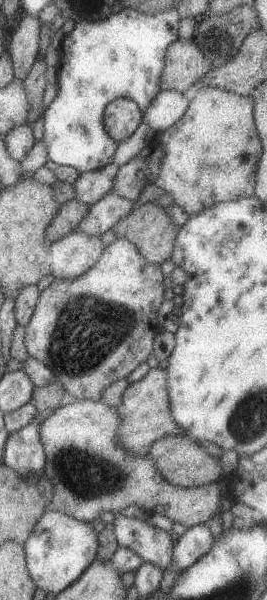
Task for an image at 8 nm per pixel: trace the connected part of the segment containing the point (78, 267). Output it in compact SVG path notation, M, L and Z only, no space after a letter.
M73 232L52 243L49 265L55 280L72 280L83 275L99 261L105 246L100 237Z

